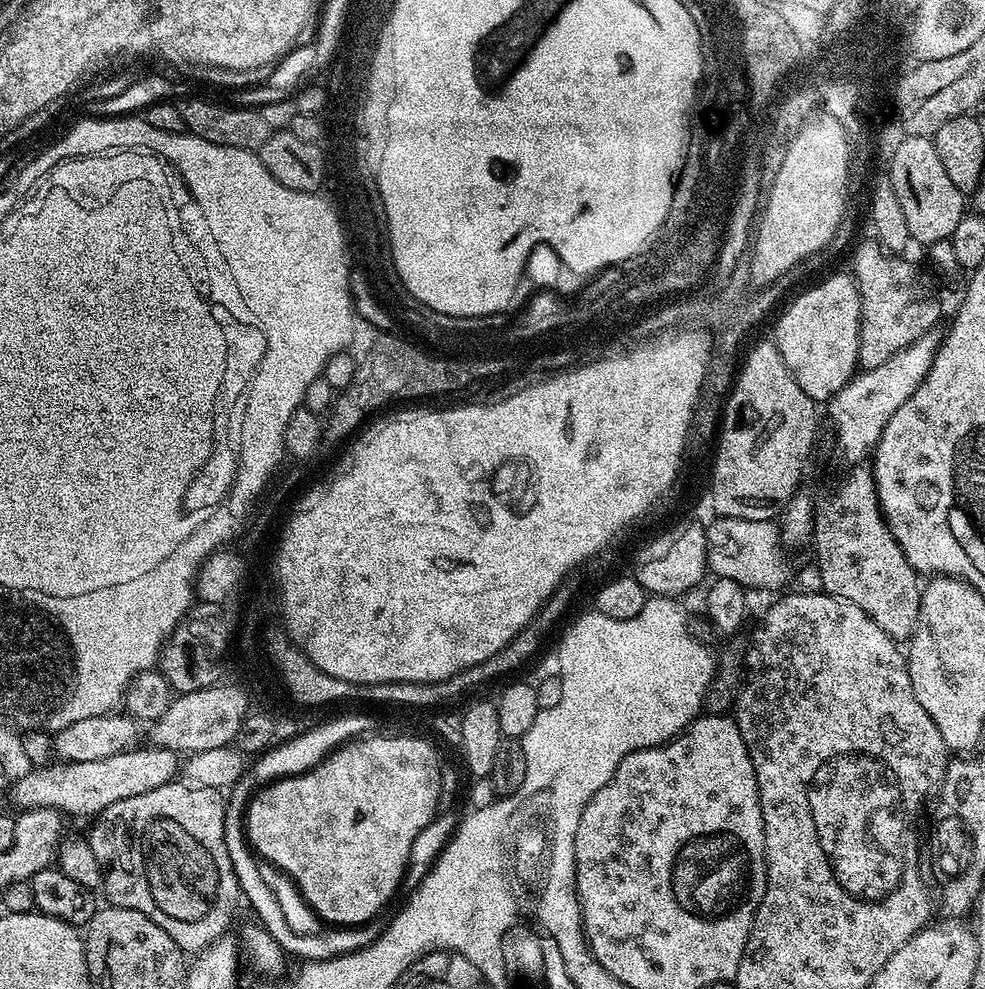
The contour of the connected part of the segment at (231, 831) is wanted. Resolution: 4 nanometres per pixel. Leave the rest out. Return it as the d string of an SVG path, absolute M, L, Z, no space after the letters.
M298 735L295 739L288 740L276 747L271 747L263 754L257 755L253 759L256 760L253 764L251 761L250 776L253 776L258 783L255 784L251 778L245 778L239 780L230 789L230 795L227 797L224 809L224 837L226 838L226 850L230 854L230 862L234 866L234 874L240 883L241 897L246 901L246 904L248 900L249 906L256 911L256 916L260 919L257 920L259 927L269 932L274 938L274 942L278 942L278 946L284 949L289 957L301 956L299 959L307 962L309 960L326 960L326 954L314 952L316 946L326 946L326 937L320 932L294 934L294 930L290 930L290 926L286 926L286 918L282 918L282 910L278 907L278 898L274 898L274 894L270 891L270 886L266 886L262 874L258 874L258 860L249 845L246 835L248 801L256 795L258 785L271 784L272 781L279 780L285 776L297 776L298 773L307 772L308 769L320 763L316 758L316 752L312 752L312 744L308 744L308 756L304 756L304 744L308 744L308 740L303 740Z

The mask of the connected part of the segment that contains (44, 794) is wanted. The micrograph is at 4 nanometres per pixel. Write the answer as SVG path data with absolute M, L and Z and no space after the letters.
M133 747L98 761L53 762L54 764L48 764L45 768L33 767L11 785L12 800L20 810L54 808L61 814L69 812L72 816L92 818L103 808L114 806L114 802L134 798L134 794L146 794L146 790L158 790L158 786L166 786L177 779L177 753L169 748L140 747Z

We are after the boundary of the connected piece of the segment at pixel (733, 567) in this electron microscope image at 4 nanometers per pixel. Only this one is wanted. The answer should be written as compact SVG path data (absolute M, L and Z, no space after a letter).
M722 516L706 528L708 566L713 577L734 578L745 590L776 588L792 576L792 568L780 553L782 532L772 520L747 520Z

